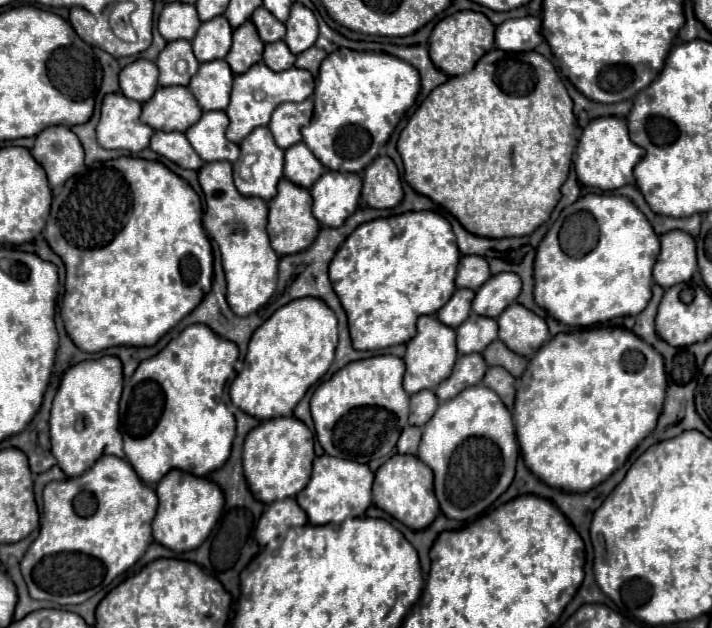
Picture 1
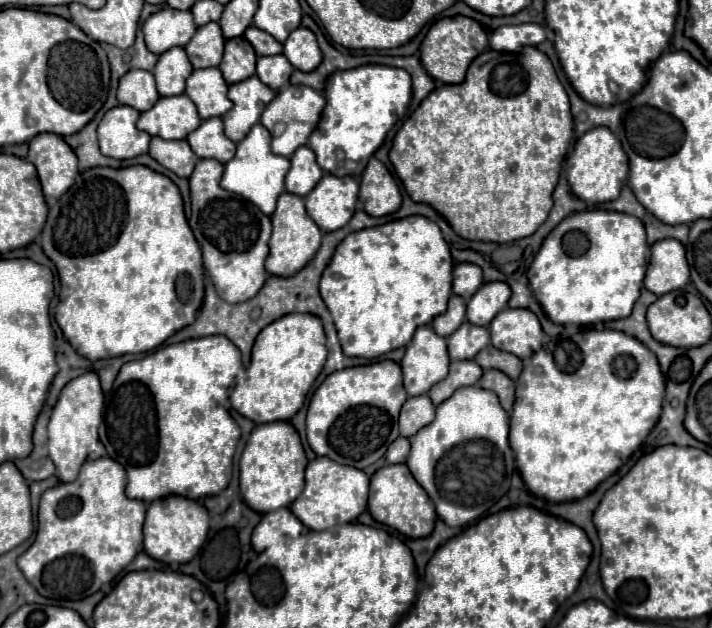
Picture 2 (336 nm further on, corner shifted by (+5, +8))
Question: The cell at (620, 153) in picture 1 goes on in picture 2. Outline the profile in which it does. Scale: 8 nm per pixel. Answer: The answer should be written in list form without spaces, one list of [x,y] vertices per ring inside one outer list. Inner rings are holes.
[[[606,126],[590,128],[578,138],[572,154],[566,160],[566,176],[572,192],[584,202],[608,202],[618,198],[620,188],[628,178],[628,156],[620,140]]]

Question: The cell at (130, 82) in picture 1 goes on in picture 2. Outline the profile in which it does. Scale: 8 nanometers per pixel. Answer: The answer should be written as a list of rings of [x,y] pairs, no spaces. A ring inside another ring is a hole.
[[[130,70],[120,78],[118,84],[118,102],[136,108],[138,112],[144,112],[156,104],[160,98],[154,76],[148,70]]]

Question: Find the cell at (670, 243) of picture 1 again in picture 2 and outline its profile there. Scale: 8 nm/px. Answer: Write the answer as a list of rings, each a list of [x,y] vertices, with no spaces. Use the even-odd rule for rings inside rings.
[[[664,238],[652,244],[652,258],[648,264],[648,272],[644,278],[644,286],[654,292],[656,296],[662,296],[664,292],[672,292],[682,288],[686,282],[690,280],[690,270],[688,270],[688,262],[686,262],[686,249],[678,240],[674,238]]]

